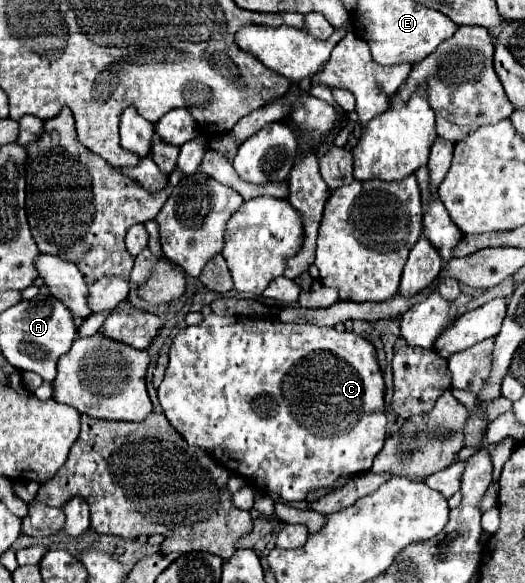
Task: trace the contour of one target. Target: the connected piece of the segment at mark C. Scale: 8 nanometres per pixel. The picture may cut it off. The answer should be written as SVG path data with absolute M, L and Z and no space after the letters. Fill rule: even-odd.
M209 313L209 315L205 315L203 323L185 327L173 337L173 343L169 347L169 365L167 365L161 385L157 389L157 395L159 395L159 403L163 407L165 417L179 431L179 435L183 435L183 439L189 445L203 447L221 467L229 469L235 475L245 477L255 489L271 493L271 495L283 499L285 503L303 501L309 489L329 487L345 473L369 471L375 455L383 449L383 443L385 443L385 423L387 423L385 399L383 399L385 383L383 383L383 375L379 371L375 347L367 339L363 339L351 331L339 333L333 327L297 325L297 323L287 325L287 323L281 323L277 317L253 317L253 315L229 317L229 315Z

